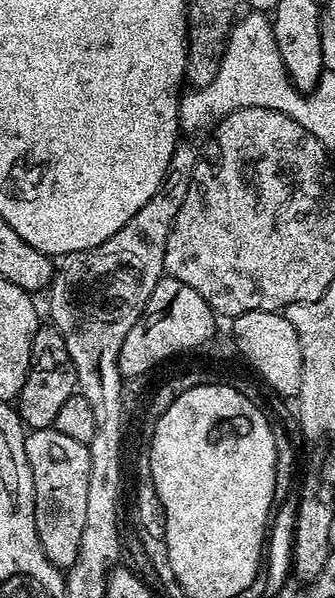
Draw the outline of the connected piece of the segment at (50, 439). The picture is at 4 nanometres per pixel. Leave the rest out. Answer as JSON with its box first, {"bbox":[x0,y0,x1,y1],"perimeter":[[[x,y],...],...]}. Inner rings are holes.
{"bbox":[25,428,91,570],"perimeter":[[[34,428],[25,437],[27,462],[33,475],[35,526],[45,556],[55,567],[68,570],[77,560],[87,509],[91,458],[86,445],[59,434],[57,428]]]}

